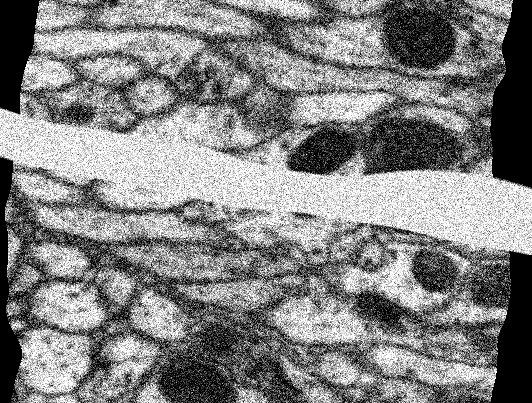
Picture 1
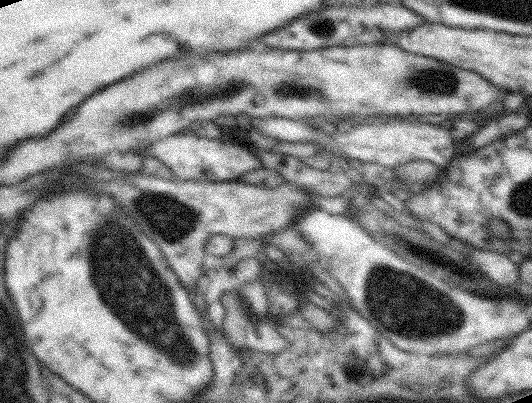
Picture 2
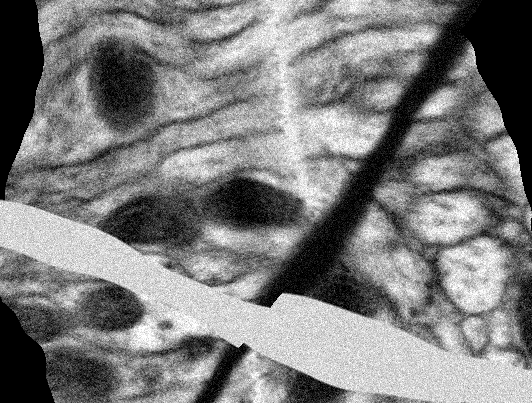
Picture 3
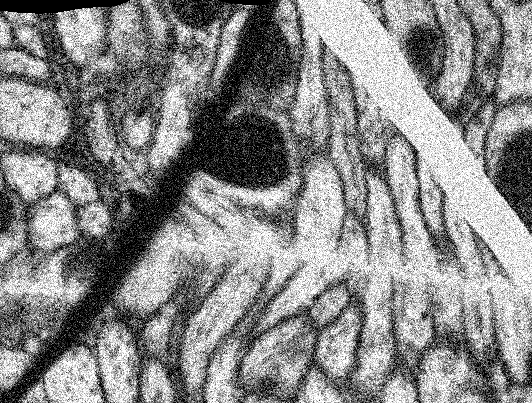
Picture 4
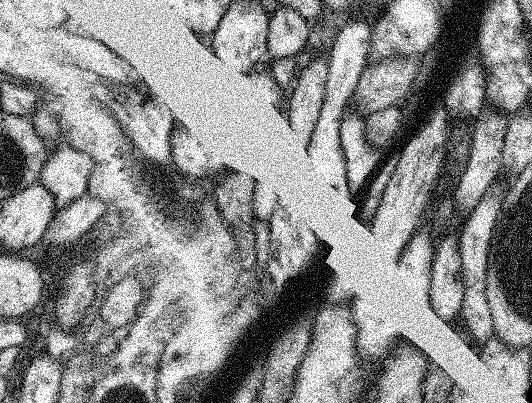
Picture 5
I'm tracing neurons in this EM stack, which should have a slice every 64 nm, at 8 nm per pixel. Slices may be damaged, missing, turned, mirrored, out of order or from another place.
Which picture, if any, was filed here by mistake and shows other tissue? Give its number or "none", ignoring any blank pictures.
2

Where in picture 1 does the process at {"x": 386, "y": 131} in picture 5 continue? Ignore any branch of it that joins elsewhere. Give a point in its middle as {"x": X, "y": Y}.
{"x": 146, "y": 95}

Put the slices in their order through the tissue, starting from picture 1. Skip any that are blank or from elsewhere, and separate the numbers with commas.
1, 3, 4, 5

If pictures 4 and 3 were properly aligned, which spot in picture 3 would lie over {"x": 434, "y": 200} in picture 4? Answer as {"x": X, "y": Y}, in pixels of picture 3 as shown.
{"x": 219, "y": 20}

